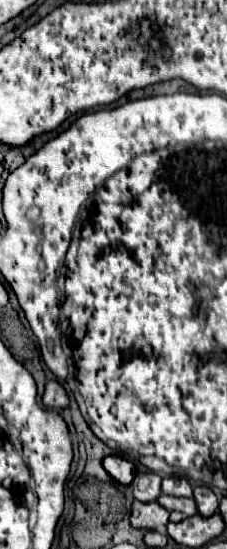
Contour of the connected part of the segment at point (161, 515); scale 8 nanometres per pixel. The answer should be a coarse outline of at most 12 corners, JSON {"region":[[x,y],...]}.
{"region":[[134,500],[134,528],[156,530],[168,524],[168,510],[158,502]]}

